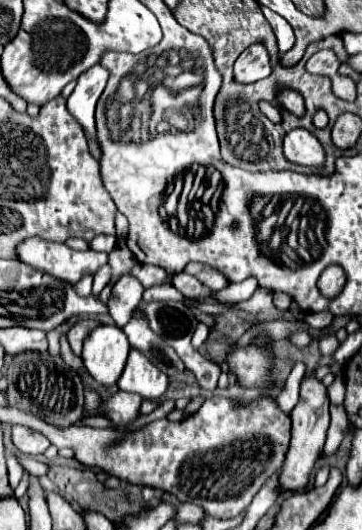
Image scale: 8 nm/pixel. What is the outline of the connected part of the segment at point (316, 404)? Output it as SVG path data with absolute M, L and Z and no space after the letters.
M303 381L301 383L301 397L297 407L291 411L291 447L287 451L283 473L281 473L281 487L283 489L303 489L311 479L313 467L325 443L325 433L329 427L329 397L325 385L321 381Z

